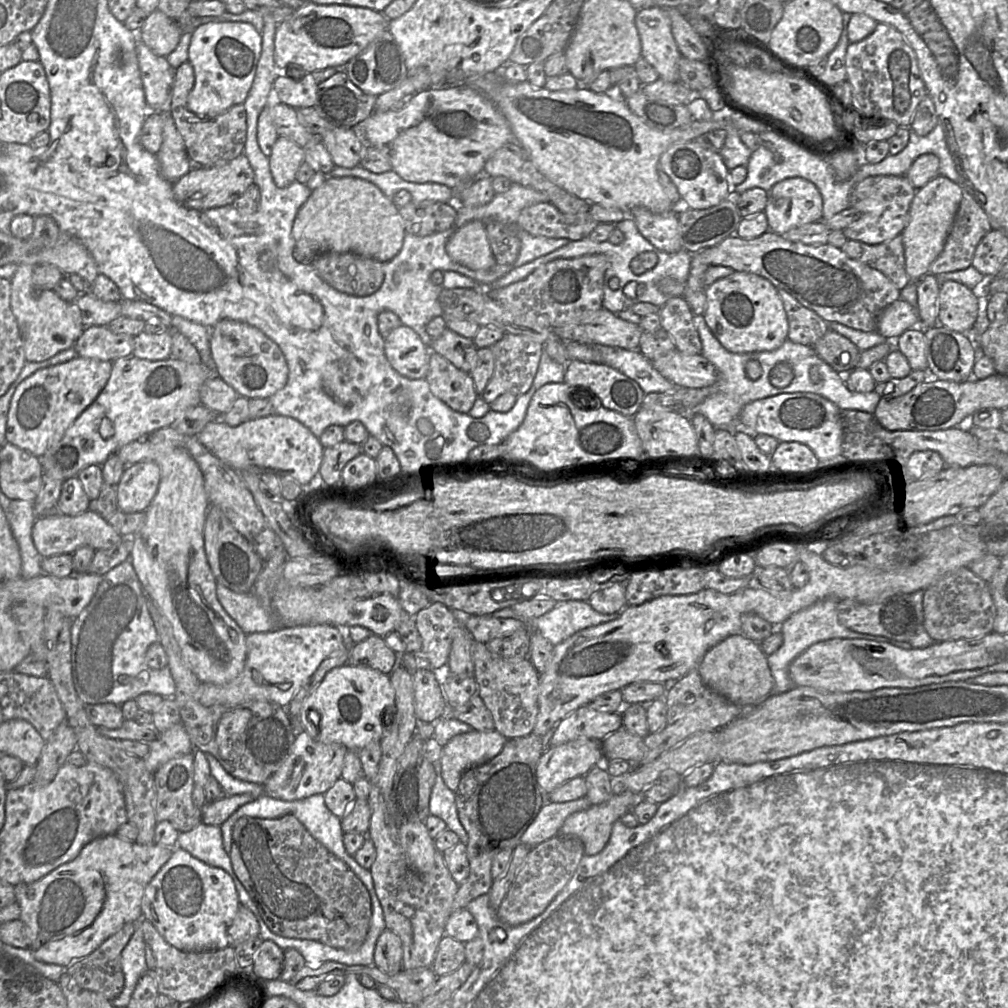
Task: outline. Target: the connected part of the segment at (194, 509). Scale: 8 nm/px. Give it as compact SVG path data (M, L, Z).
M147 437L121 447L116 455L125 465L154 462L161 472L158 491L145 510L145 521L130 537L130 561L147 597L160 609L172 625L174 637L183 658L201 683L225 685L243 670L247 649L246 634L227 614L216 595L216 579L207 561L204 547L204 527L210 507L202 472L189 453L168 445L153 445Z

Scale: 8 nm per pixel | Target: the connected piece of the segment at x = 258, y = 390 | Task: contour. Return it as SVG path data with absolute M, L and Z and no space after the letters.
M224 319L214 325L210 336L210 350L217 375L238 394L248 399L270 398L288 380L288 365L279 346L262 331L249 324Z

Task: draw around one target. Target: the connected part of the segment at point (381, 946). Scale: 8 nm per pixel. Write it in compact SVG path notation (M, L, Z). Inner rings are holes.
M386 928L378 937L374 951L374 966L387 974L396 974L403 969L402 943L400 938Z

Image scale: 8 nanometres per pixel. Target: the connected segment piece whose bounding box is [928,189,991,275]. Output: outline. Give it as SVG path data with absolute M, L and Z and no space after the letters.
M963 189L944 248L929 266L928 273L938 275L964 270L972 265L977 245L990 230L991 224L986 213L969 192Z

